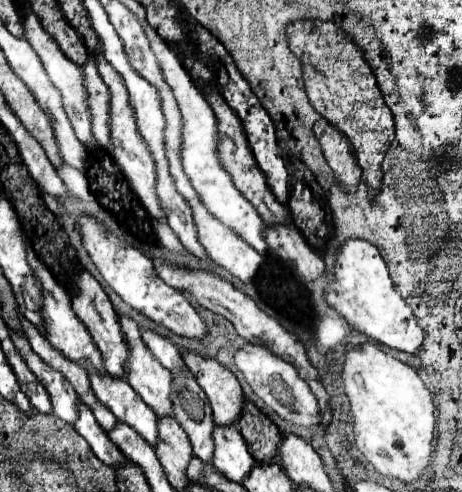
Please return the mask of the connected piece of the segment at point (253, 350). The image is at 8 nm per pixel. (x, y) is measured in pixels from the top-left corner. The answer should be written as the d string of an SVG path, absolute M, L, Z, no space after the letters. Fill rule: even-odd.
M245 342L241 348L237 348L233 358L235 358L237 368L245 374L245 378L247 378L249 386L253 388L253 392L271 410L275 410L281 418L285 418L285 420L289 420L289 422L293 422L297 426L303 426L303 428L317 428L319 426L317 398L309 390L309 384L297 374L293 364L281 360L269 348L257 346L257 344L251 344L251 342Z

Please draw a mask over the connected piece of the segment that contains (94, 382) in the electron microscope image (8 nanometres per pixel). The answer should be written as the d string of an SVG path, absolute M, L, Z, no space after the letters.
M89 364L89 380L95 396L101 404L105 404L119 422L135 428L151 446L157 444L157 416L155 412L137 396L137 392L125 382L115 380L107 372L101 374Z

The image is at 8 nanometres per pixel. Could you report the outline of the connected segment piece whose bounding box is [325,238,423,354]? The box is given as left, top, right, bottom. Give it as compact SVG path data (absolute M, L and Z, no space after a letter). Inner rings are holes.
M349 238L339 246L335 260L335 280L331 286L325 288L325 302L337 314L341 314L355 330L389 348L411 354L415 354L421 348L423 332L411 308L395 290L379 250L367 240Z

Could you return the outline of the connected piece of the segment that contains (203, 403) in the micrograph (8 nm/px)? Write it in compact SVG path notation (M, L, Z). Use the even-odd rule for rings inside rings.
M187 370L185 376L173 378L173 416L181 424L181 428L187 432L193 454L205 462L211 462L213 458L213 438L211 432L215 428L213 414L209 400L201 386L197 384L195 376Z

